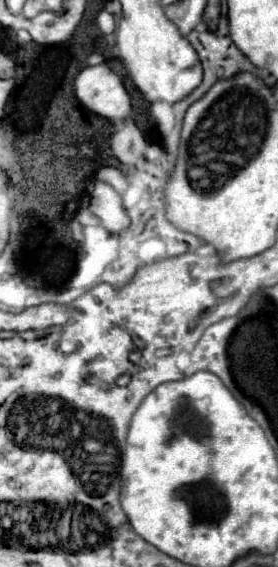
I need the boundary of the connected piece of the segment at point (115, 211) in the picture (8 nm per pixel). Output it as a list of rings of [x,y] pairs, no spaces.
[[[99,180],[95,182],[89,210],[101,220],[103,228],[109,230],[111,234],[119,234],[131,224],[131,218],[121,206],[121,196],[105,182],[99,182]]]

